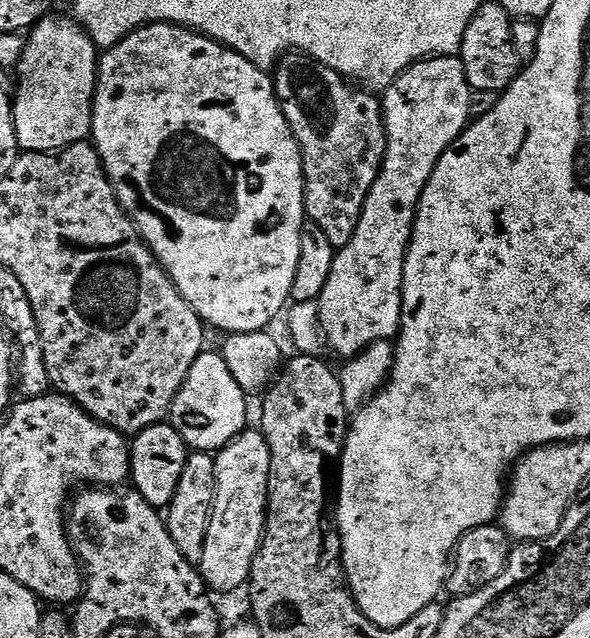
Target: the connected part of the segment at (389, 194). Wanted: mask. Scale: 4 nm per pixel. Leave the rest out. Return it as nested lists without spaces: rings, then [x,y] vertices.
[[[461,56],[452,57],[427,57],[425,61],[417,61],[414,65],[409,65],[402,74],[391,83],[390,88],[385,90],[384,96],[381,98],[382,118],[386,121],[386,158],[382,160],[382,170],[378,173],[376,183],[372,183],[372,191],[368,191],[368,199],[362,208],[362,214],[358,220],[356,231],[352,235],[352,239],[343,249],[337,250],[334,254],[334,262],[332,263],[332,275],[328,275],[328,283],[324,283],[324,291],[316,302],[318,306],[318,323],[320,326],[321,336],[324,338],[328,349],[334,353],[339,353],[342,359],[355,357],[360,351],[364,351],[374,341],[390,341],[397,338],[402,328],[402,280],[404,279],[404,263],[406,262],[406,249],[410,246],[414,235],[414,216],[418,214],[418,204],[422,198],[424,187],[428,183],[428,179],[432,175],[432,171],[436,167],[436,163],[440,159],[440,155],[444,155],[444,151],[448,151],[448,147],[457,137],[465,131],[467,125],[472,120],[470,114],[470,96],[472,90],[468,79],[464,75],[464,67],[462,66]]]

